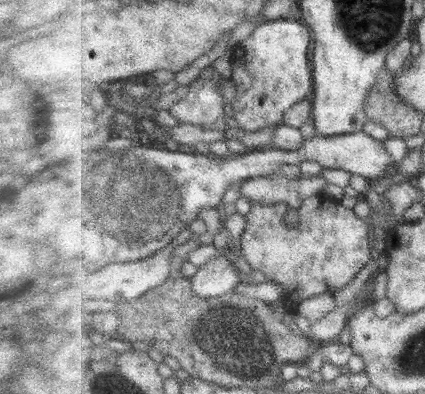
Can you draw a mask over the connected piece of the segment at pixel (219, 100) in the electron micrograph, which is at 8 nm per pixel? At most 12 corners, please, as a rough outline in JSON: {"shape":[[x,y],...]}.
{"shape":[[206,67],[169,112],[228,130],[222,74]]}

